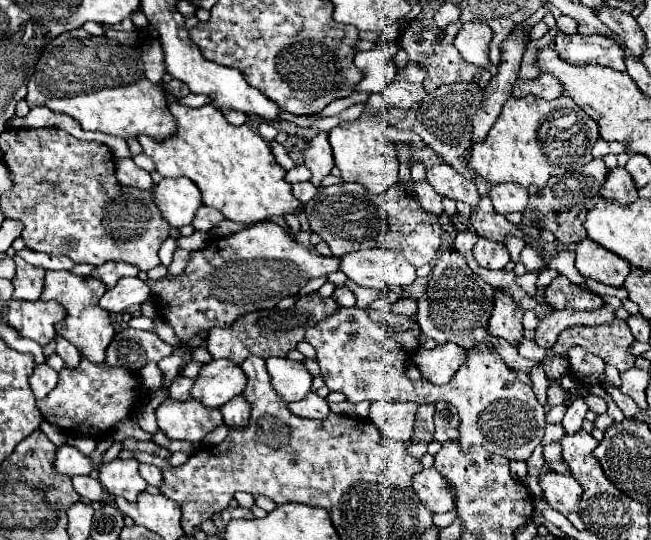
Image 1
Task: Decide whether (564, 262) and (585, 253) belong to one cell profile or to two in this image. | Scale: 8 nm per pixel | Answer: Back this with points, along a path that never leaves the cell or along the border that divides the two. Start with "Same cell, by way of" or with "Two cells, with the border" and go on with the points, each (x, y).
Two cells, with the border (572, 248), (572, 250), (575, 252), (576, 268), (587, 279)

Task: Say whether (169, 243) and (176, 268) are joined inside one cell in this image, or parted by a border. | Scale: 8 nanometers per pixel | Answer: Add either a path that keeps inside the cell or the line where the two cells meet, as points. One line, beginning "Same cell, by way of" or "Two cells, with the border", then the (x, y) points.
Two cells, with the border (168, 268), (168, 266), (170, 266), (170, 264), (172, 263), (174, 252), (176, 252), (178, 247)

